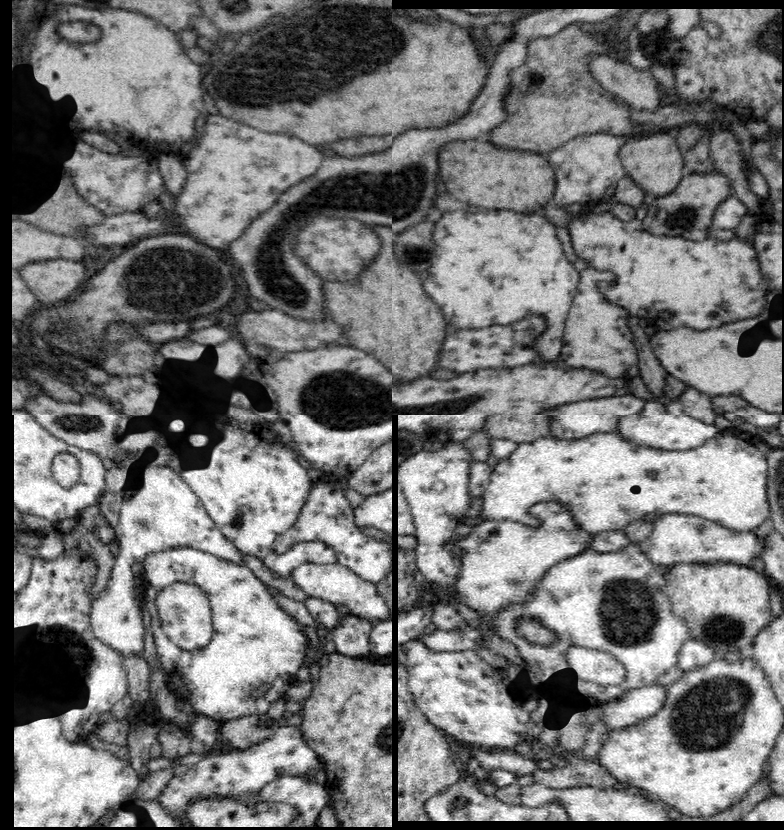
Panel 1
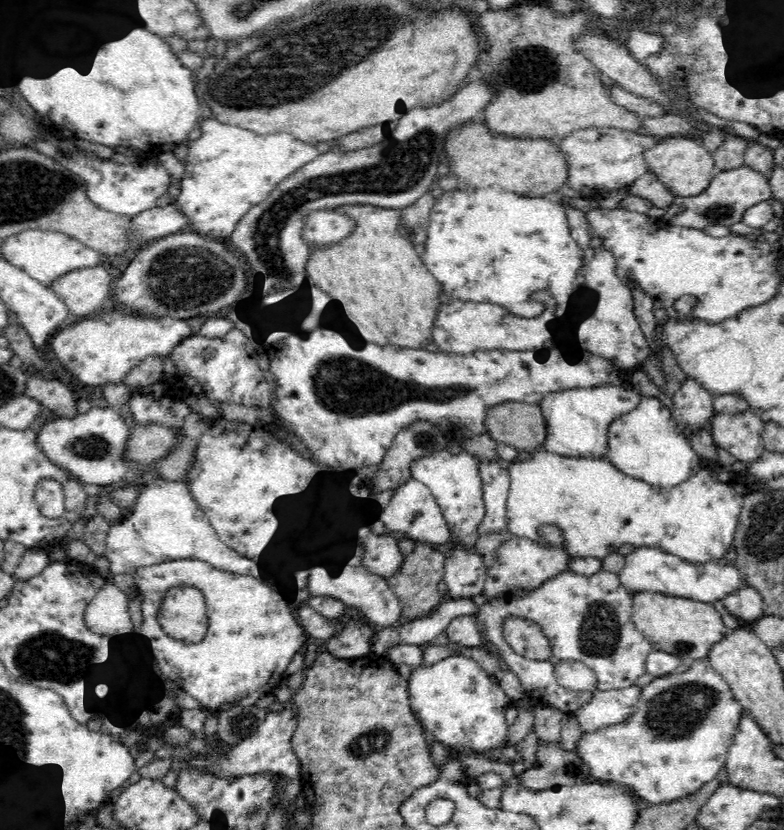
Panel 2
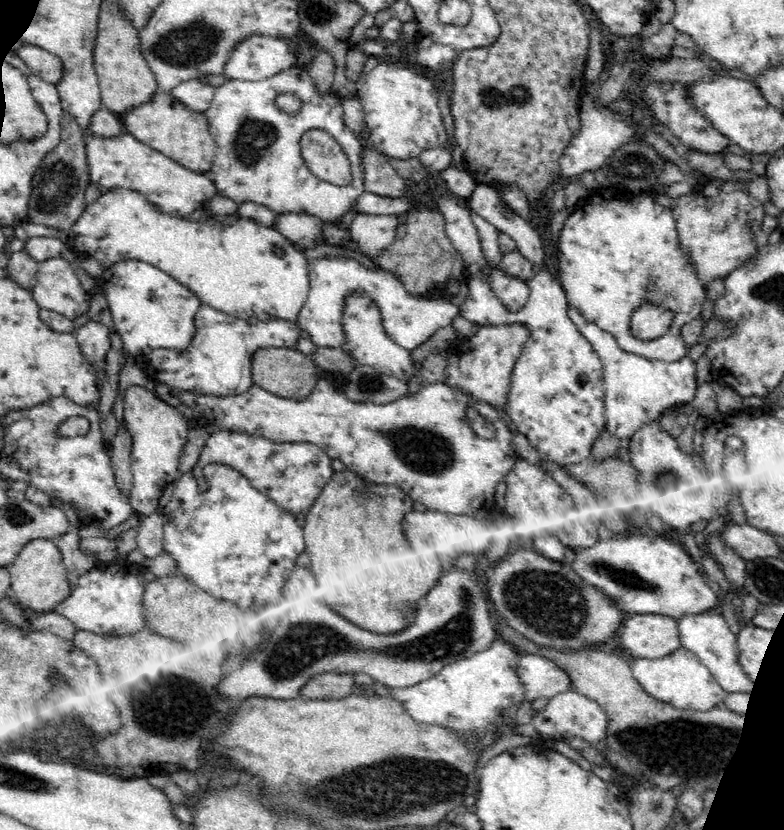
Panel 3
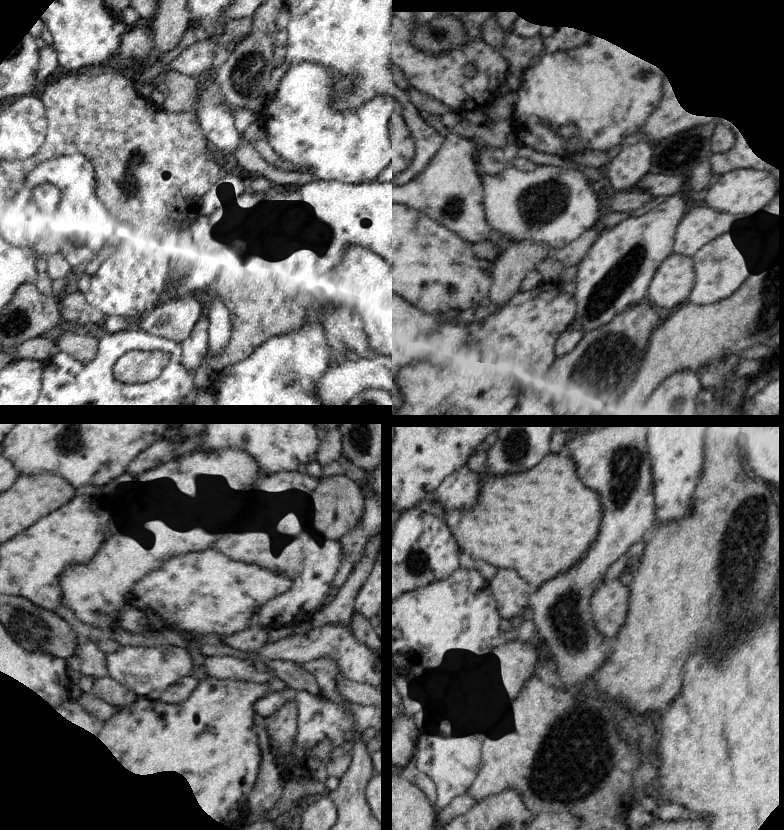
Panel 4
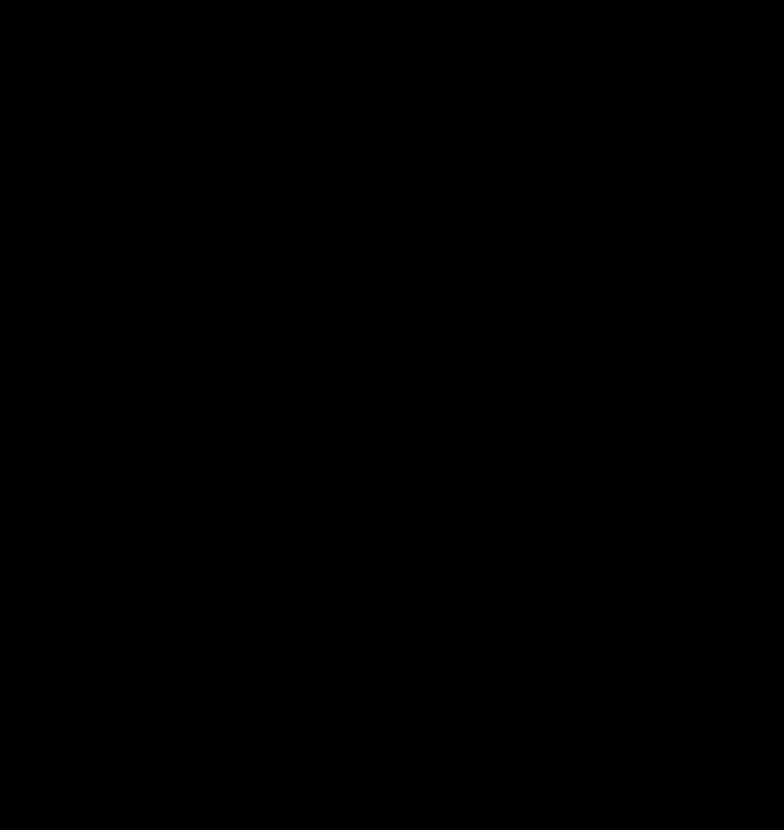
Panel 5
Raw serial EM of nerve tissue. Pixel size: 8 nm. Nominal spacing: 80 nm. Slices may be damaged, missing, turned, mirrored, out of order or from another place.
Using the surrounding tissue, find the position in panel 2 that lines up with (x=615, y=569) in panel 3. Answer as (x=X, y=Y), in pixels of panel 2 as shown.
(x=147, y=335)

